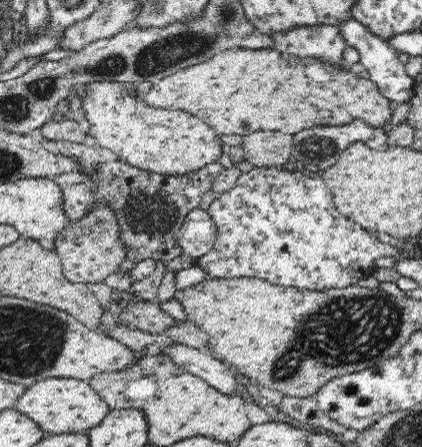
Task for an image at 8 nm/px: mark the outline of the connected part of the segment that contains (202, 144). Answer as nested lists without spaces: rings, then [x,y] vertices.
[[[90,83],[88,93],[83,98],[83,111],[90,122],[92,135],[95,137],[93,145],[109,149],[115,153],[118,160],[130,164],[132,167],[162,175],[182,175],[197,172],[205,165],[217,162],[227,150],[222,139],[214,133],[214,129],[202,119],[190,113],[177,109],[151,108],[144,101],[135,99],[135,85],[126,83]]]

